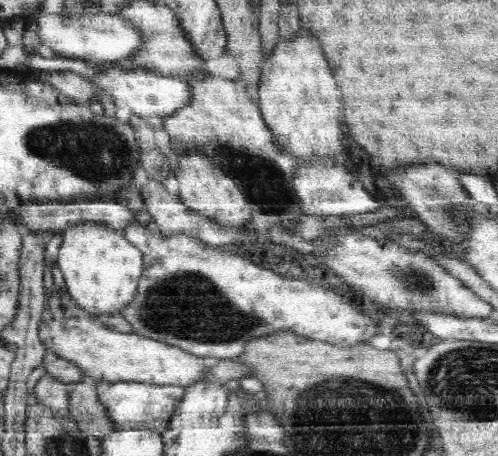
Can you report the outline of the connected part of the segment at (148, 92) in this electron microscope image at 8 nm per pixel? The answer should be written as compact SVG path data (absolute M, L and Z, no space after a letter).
M114 63L98 66L99 77L93 79L90 83L102 90L106 95L113 98L116 111L115 118L120 122L126 122L131 116L137 116L145 121L151 119L151 116L168 116L175 111L183 109L190 105L193 99L193 88L185 80L179 80L178 77L163 76L149 70L131 69L125 71Z

